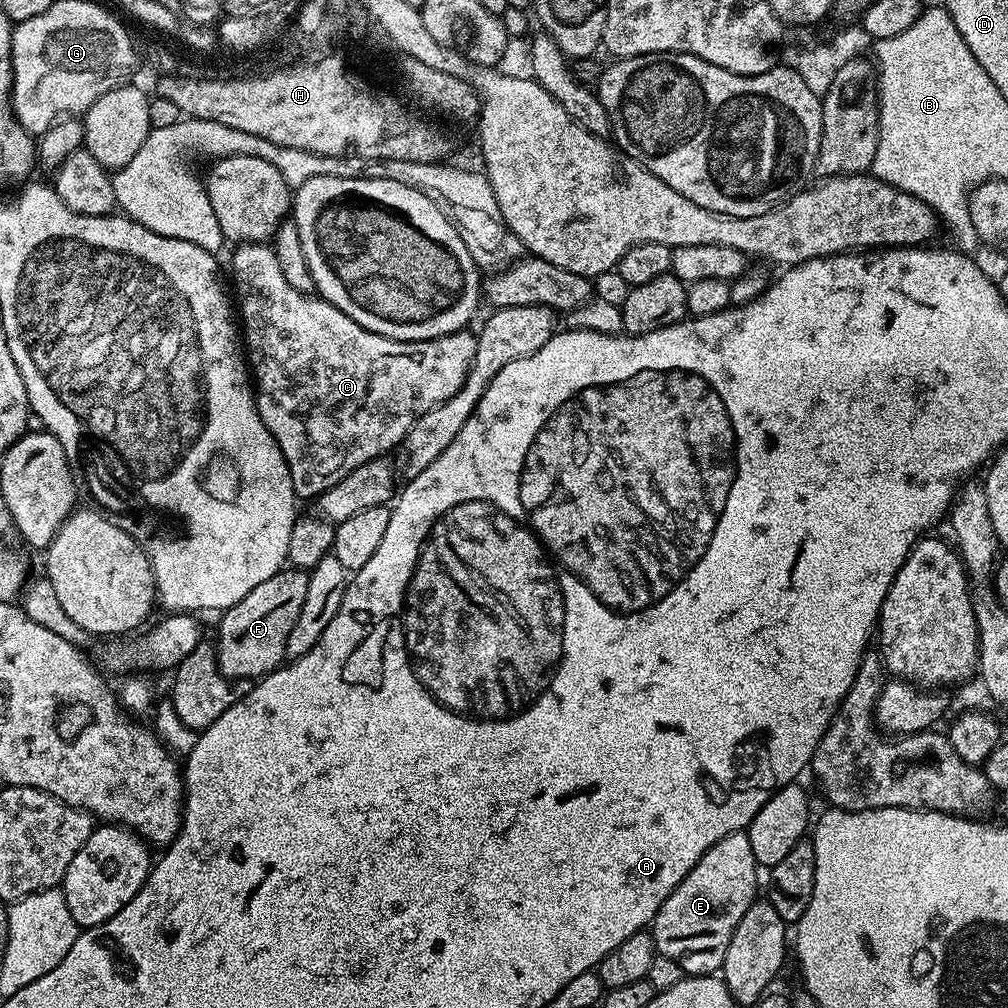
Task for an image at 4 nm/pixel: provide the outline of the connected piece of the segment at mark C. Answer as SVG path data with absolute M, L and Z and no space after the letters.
M267 243L237 244L231 250L233 251L232 284L236 287L234 300L238 305L239 319L242 321L242 344L246 349L246 360L254 373L254 391L258 414L262 418L262 422L266 422L266 430L270 430L270 434L274 434L274 438L286 458L286 466L290 470L290 478L297 497L315 498L321 496L323 492L330 490L330 486L342 482L342 478L346 478L346 474L350 474L350 470L358 470L358 466L362 466L366 462L387 457L391 448L399 449L419 416L426 414L435 404L446 402L451 396L458 394L458 390L463 386L476 353L477 333L475 331L455 332L433 340L391 340L382 334L374 334L370 330L358 326L358 322L354 322L346 314L342 314L342 310L338 310L331 302L319 295L294 290L294 286L290 286L290 282L286 282L282 270L278 270L275 247L269 246Z

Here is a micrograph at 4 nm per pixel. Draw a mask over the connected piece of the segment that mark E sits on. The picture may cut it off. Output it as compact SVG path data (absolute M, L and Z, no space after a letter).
M747 831L735 832L710 846L706 854L682 878L679 886L662 902L655 920L650 925L656 940L657 953L674 958L689 976L716 974L723 969L730 938L742 922L742 914L758 899L758 865Z

